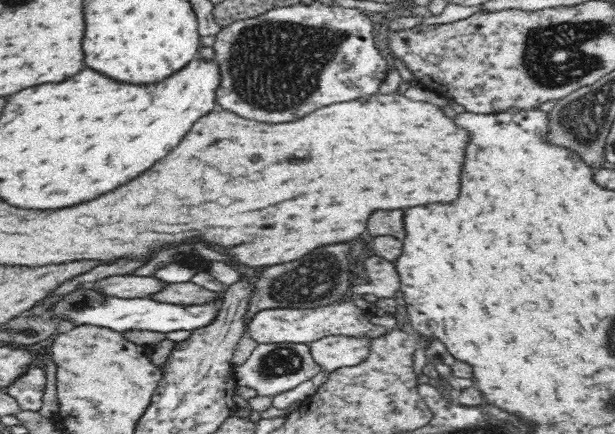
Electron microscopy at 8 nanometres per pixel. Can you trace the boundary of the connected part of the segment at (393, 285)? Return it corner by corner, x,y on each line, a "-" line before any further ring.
369,256
364,259
364,273
370,280
368,284
352,286
350,292
354,295
372,294
376,297
392,297
400,290
401,280
394,263
379,256

